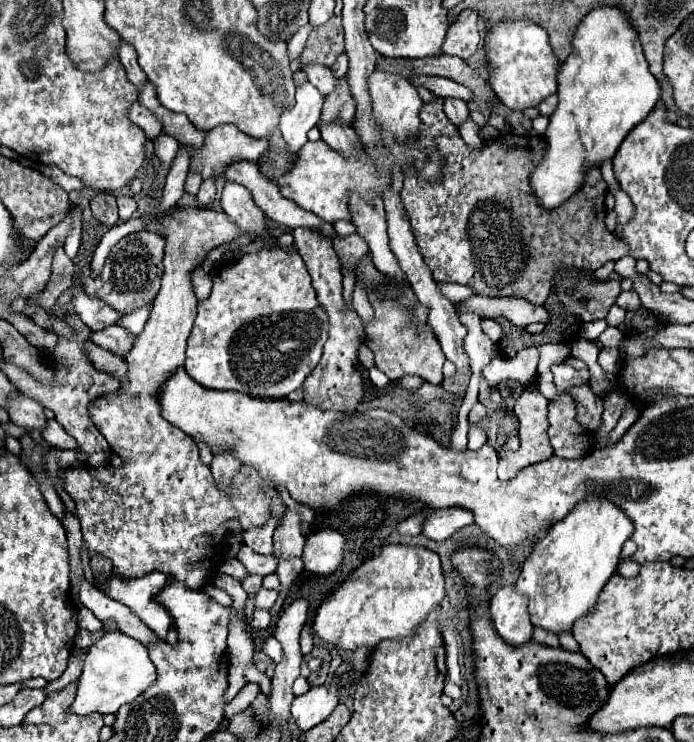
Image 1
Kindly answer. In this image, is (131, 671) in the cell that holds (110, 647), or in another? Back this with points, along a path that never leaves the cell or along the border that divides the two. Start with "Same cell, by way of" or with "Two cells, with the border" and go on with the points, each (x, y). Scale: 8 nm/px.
Same cell, by way of (128, 654)

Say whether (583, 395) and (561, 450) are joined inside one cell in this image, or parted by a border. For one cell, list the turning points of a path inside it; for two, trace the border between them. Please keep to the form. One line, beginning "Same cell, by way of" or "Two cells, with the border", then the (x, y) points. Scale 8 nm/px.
Two cells, with the border (566, 392), (569, 395), (571, 395), (571, 397), (573, 397), (573, 399), (575, 400), (577, 421), (588, 432), (591, 433)

